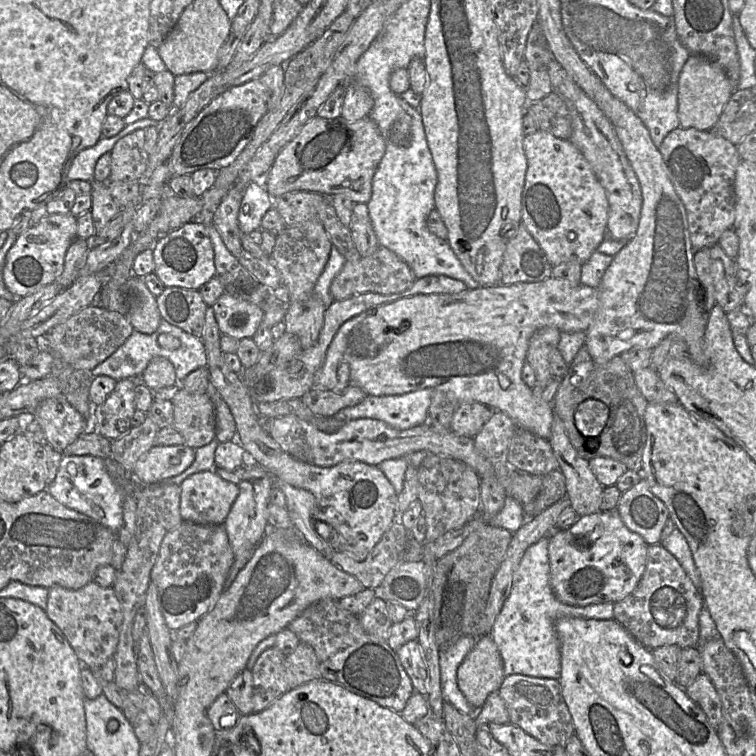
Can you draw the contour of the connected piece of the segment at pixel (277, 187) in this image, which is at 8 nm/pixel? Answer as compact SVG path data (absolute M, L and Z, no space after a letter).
M315 116L308 121L299 133L282 149L264 179L260 180L272 199L288 192L317 192L331 199L342 194L354 204L367 204L372 196L372 181L386 151L386 141L376 123L365 117L356 122L349 122L339 116L325 119Z

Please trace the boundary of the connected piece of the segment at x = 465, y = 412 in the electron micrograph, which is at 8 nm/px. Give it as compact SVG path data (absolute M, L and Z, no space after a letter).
M478 402L461 403L453 414L451 430L461 436L474 437L493 412L492 408Z

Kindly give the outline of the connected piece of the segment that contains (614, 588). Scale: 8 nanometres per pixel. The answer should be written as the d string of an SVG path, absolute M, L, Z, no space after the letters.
M608 510L597 512L589 515L579 516L577 521L566 529L556 529L550 533L549 538L549 562L550 562L550 584L552 590L556 597L572 606L586 606L589 604L596 604L596 603L616 603L624 598L626 598L629 594L631 594L635 588L637 587L646 567L647 563L647 551L648 551L648 544L644 541L644 539L637 533L631 531L623 522L620 515L615 510Z

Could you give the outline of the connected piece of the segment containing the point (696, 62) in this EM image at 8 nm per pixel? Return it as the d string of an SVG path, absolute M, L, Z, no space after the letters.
M691 54L685 62L678 80L680 127L709 131L719 119L733 91L733 84L716 61L701 55Z

